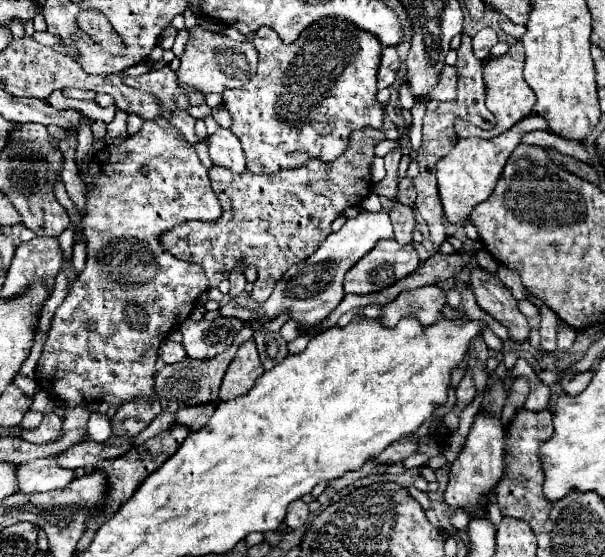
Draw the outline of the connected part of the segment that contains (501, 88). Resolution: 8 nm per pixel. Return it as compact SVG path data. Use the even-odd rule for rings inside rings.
M516 42L510 46L510 50L500 56L500 58L490 58L484 60L484 80L486 80L486 106L492 110L496 116L496 126L492 130L480 130L474 124L468 124L466 120L456 120L456 134L458 138L494 138L496 134L502 134L504 130L512 128L518 120L530 116L532 106L536 104L536 96L532 96L532 90L528 88L524 76L522 76L522 66L524 66L524 46L522 42Z

